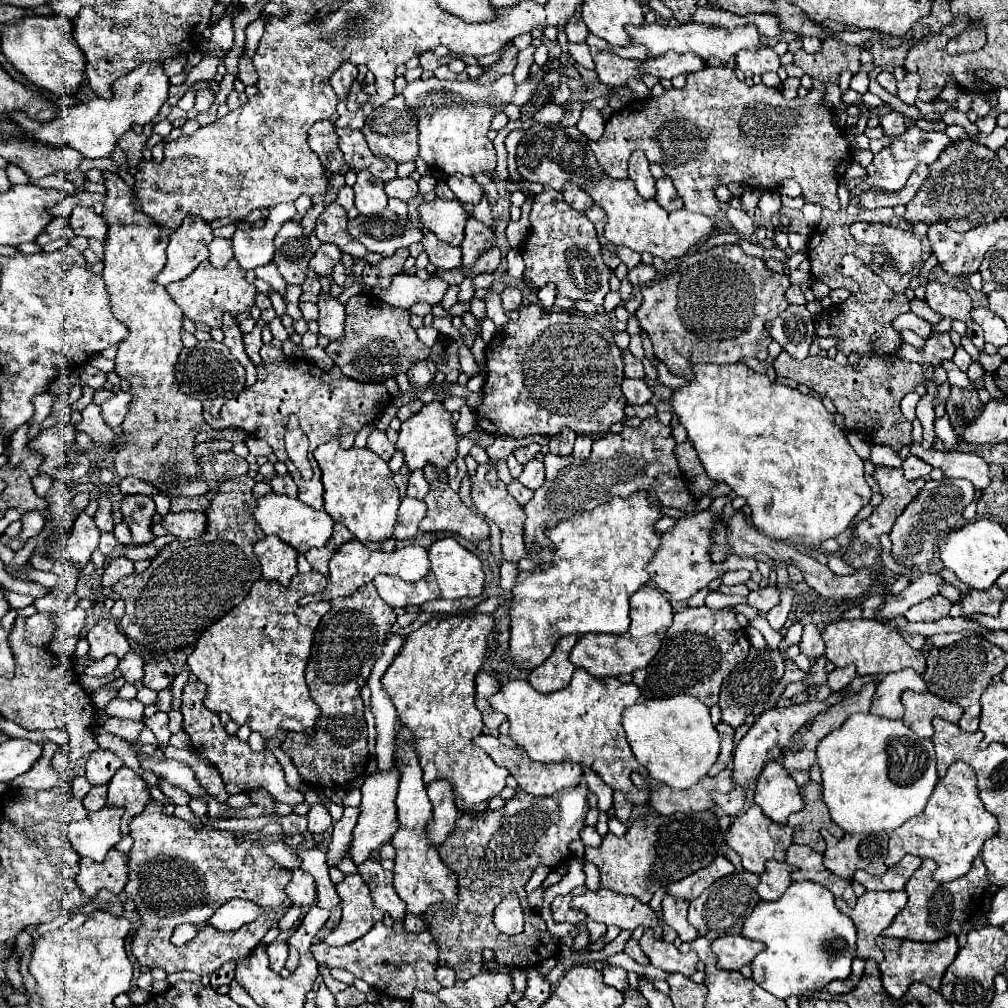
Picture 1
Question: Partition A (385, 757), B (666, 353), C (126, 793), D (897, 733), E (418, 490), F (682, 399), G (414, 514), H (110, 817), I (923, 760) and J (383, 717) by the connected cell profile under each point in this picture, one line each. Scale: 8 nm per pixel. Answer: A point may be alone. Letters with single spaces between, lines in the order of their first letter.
A J
B
C
D I
E
F
G
H

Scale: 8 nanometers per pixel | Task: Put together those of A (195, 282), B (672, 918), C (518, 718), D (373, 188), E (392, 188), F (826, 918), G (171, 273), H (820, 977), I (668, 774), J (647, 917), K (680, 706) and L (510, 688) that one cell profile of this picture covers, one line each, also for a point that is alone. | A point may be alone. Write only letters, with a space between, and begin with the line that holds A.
A
B
C L
D
E
F H
G
I K
J

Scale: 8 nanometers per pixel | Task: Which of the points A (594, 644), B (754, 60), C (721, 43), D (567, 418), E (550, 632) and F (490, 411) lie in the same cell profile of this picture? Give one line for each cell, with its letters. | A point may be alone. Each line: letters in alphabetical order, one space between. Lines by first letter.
A
B
C
D F
E

